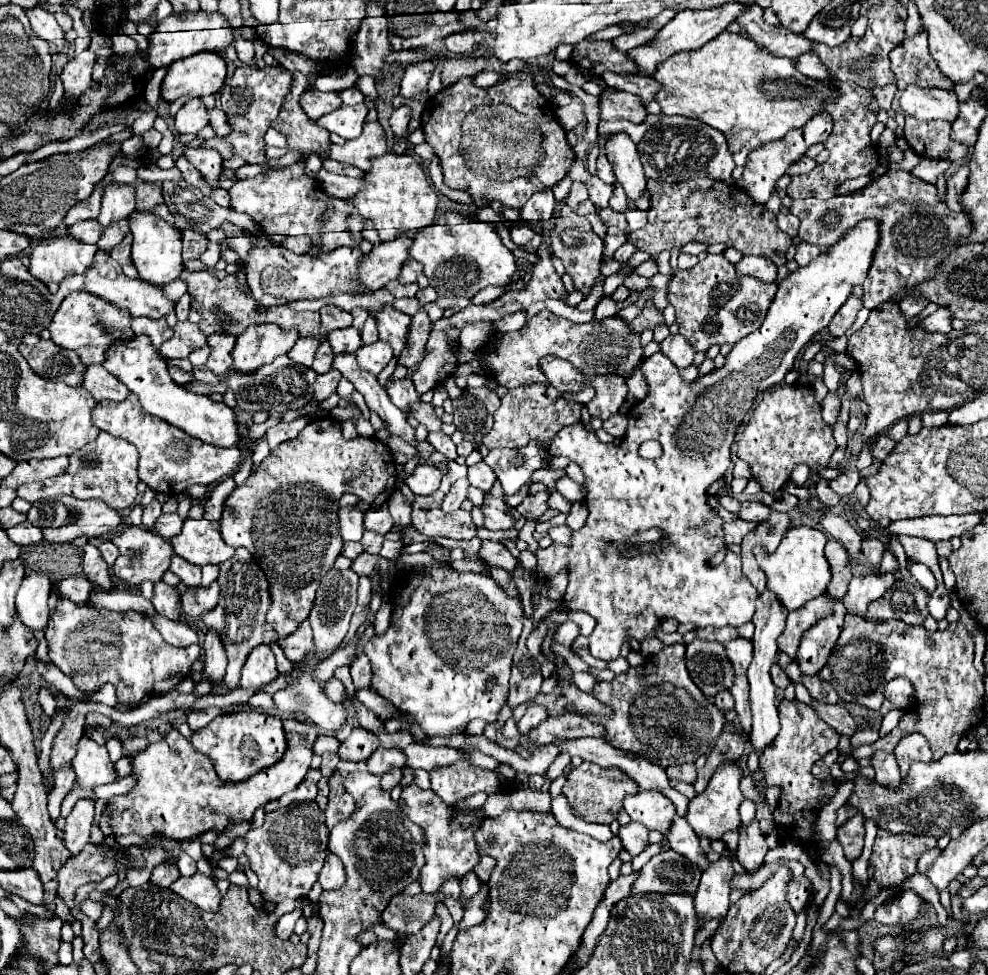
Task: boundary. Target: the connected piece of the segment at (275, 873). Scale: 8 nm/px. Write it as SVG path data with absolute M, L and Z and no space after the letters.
M295 802L275 812L265 814L265 822L253 828L245 836L245 856L249 858L249 868L259 878L259 894L263 900L281 902L285 898L299 900L305 898L311 886L317 882L317 874L325 862L325 850L329 844L329 830L325 826L325 812L317 802Z

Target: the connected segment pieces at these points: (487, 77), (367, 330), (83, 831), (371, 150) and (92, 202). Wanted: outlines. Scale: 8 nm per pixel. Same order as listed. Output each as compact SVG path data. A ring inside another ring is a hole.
M482 71L473 76L476 86L481 88L489 88L496 84L504 75L493 71Z
M371 316L365 320L365 326L361 330L361 338L363 338L363 344L371 344L377 340L377 326L375 326Z
M79 800L71 814L67 816L67 826L63 830L63 842L71 856L77 856L85 844L89 844L89 830L93 822L95 802L91 800Z
M367 122L359 138L347 140L343 146L329 144L329 158L357 166L359 170L369 170L369 158L383 156L387 152L385 130L379 122Z
M93 190L93 194L85 200L85 202L79 202L75 204L69 214L65 216L65 224L67 226L73 226L75 222L79 220L91 220L91 218L97 218L99 210L101 210L101 198L103 198L103 190Z

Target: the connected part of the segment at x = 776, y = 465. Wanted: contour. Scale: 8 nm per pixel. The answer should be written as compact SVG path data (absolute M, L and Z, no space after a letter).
M793 384L767 390L759 398L737 442L737 456L749 464L753 478L765 492L777 492L797 464L807 464L815 472L829 466L835 448L833 430L821 418L821 404L815 400L813 386Z

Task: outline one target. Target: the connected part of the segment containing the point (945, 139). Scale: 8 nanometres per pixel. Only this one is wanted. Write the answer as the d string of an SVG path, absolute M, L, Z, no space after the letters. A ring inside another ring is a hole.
M905 116L905 140L911 150L919 156L929 156L935 160L949 158L951 162L967 156L967 146L961 146L949 138L949 122L931 120L919 122L915 118Z

